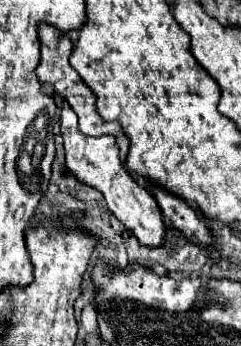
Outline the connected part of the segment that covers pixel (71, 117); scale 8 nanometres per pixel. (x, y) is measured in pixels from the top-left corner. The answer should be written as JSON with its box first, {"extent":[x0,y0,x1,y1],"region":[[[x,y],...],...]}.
{"extent":[60,100,164,246],"region":[[[64,100],[62,102],[62,112],[60,112],[60,130],[64,138],[64,150],[66,150],[66,168],[84,184],[96,188],[102,192],[110,212],[128,228],[134,232],[134,236],[140,240],[144,246],[160,246],[164,238],[164,222],[162,222],[162,212],[154,200],[154,196],[138,184],[128,170],[124,170],[116,138],[114,136],[84,136],[78,128],[78,120],[70,104]]]}

